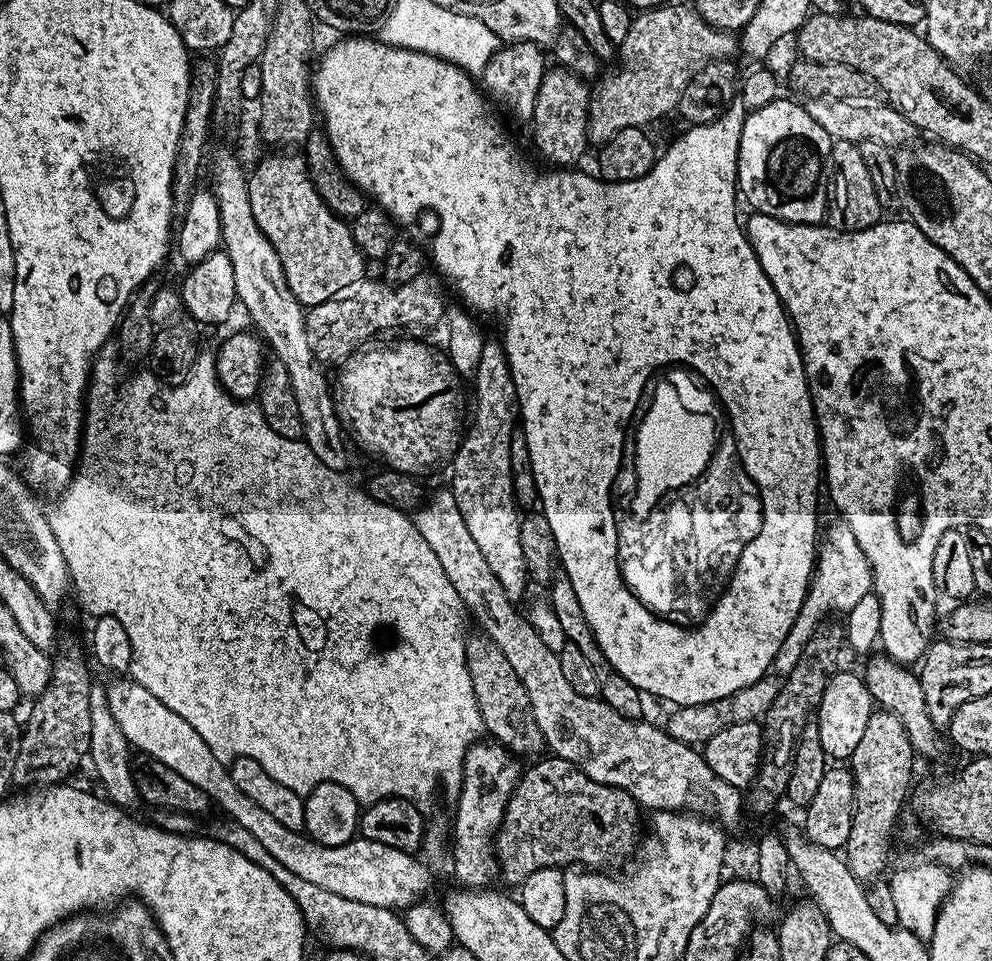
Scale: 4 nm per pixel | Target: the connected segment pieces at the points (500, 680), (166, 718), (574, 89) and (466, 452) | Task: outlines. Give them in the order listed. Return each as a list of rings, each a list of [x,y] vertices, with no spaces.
[[[483,634],[475,635],[469,635],[465,639],[464,661],[470,670],[470,682],[474,686],[474,698],[478,702],[478,710],[482,714],[484,732],[492,735],[489,737],[495,743],[503,744],[517,757],[525,758],[524,756],[532,755],[535,757],[543,753],[546,748],[544,735],[529,709],[526,686],[522,686],[518,674],[514,674],[514,666],[506,662],[506,654],[498,650],[493,640]]]
[[[131,678],[113,680],[116,681],[112,685],[109,683],[106,688],[110,714],[114,714],[114,722],[118,722],[118,730],[122,730],[122,734],[126,734],[129,745],[137,753],[154,758],[158,762],[164,763],[165,766],[170,766],[170,770],[174,770],[178,774],[182,774],[182,778],[194,782],[194,786],[198,786],[198,790],[202,790],[208,795],[209,801],[215,807],[217,804],[224,811],[221,813],[227,819],[234,821],[238,826],[246,826],[246,830],[250,830],[250,834],[254,834],[254,838],[258,838],[258,842],[262,842],[262,847],[276,861],[282,862],[282,866],[286,866],[286,870],[298,874],[298,878],[302,878],[314,886],[322,886],[322,890],[330,890],[330,894],[339,894],[341,898],[354,898],[354,902],[366,902],[366,906],[382,906],[393,910],[406,910],[411,904],[417,903],[423,897],[420,895],[431,886],[432,876],[428,873],[427,868],[429,865],[411,852],[394,850],[394,846],[382,846],[382,842],[370,842],[363,838],[353,838],[342,846],[322,846],[303,831],[295,832],[282,826],[282,822],[278,822],[273,816],[266,814],[266,810],[262,810],[262,806],[256,805],[251,798],[246,798],[246,794],[242,794],[242,790],[238,790],[238,786],[234,786],[231,771],[218,758],[214,758],[210,746],[206,746],[206,742],[202,742],[202,734],[198,734],[198,730],[194,730],[194,726],[190,726],[190,722],[186,722],[186,718],[174,714],[174,710],[170,710],[170,706],[162,706],[162,702],[158,702],[158,698],[154,698],[154,694],[150,694],[150,690],[146,690],[146,686],[142,686],[138,681]]]
[[[552,66],[545,71],[542,86],[538,86],[538,102],[534,102],[534,114],[530,121],[536,135],[536,148],[552,166],[576,166],[590,148],[588,138],[588,101],[590,88],[581,76],[565,68]]]
[[[485,339],[482,346],[482,358],[476,367],[476,373],[470,378],[472,392],[476,395],[476,409],[472,412],[472,429],[463,433],[460,449],[450,461],[452,481],[450,487],[454,494],[454,502],[466,522],[474,542],[486,557],[486,563],[498,582],[502,582],[502,590],[513,602],[520,602],[524,591],[530,585],[526,557],[522,555],[522,538],[520,537],[521,509],[516,503],[516,495],[512,493],[512,467],[510,466],[510,438],[518,431],[520,403],[514,386],[514,378],[510,370],[510,362],[506,358],[506,350],[499,339]]]

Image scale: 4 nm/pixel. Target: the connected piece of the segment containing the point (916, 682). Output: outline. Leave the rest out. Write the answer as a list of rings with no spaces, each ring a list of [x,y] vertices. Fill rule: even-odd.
[[[872,654],[865,660],[868,661],[864,664],[862,675],[873,701],[883,711],[893,712],[902,722],[902,726],[906,726],[906,734],[912,743],[913,753],[920,755],[921,752],[924,756],[938,755],[943,750],[944,744],[946,748],[946,740],[926,710],[926,696],[922,694],[919,675],[911,667],[900,665],[896,660],[891,660],[883,654]]]

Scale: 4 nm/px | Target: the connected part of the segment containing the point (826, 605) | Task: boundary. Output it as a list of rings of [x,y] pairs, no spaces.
[[[836,522],[825,536],[823,533],[819,541],[808,592],[800,603],[800,609],[786,638],[782,638],[782,646],[778,646],[778,654],[772,659],[772,668],[780,674],[794,670],[806,642],[810,642],[810,638],[820,629],[821,623],[831,617],[828,615],[831,612],[848,612],[851,608],[859,609],[862,602],[869,599],[872,591],[872,567],[858,546],[858,538],[854,538],[847,524]]]

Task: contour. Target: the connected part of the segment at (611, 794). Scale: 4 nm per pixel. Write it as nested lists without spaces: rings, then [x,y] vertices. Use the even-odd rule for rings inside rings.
[[[549,755],[547,759],[537,759],[535,761],[537,764],[533,768],[525,767],[523,769],[521,778],[516,784],[514,791],[512,791],[510,802],[506,806],[504,821],[500,824],[499,832],[496,833],[496,863],[498,865],[498,872],[502,880],[504,876],[505,882],[512,884],[512,886],[519,886],[527,876],[534,874],[534,870],[542,870],[543,868],[563,869],[565,866],[583,866],[588,870],[612,870],[615,869],[612,868],[615,864],[622,863],[624,856],[630,855],[636,848],[636,823],[640,820],[641,812],[636,799],[630,793],[624,792],[620,788],[606,786],[602,782],[594,782],[581,768],[575,768],[573,764],[566,762],[560,756]]]

